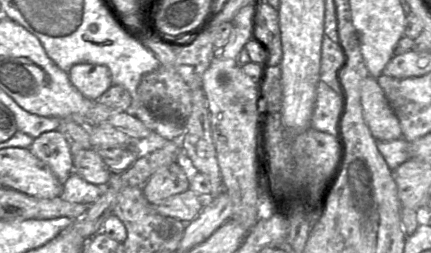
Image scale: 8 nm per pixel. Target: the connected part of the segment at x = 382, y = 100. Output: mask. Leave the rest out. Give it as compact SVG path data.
M372 76L360 85L364 120L376 140L391 141L403 137L401 125L384 91Z

